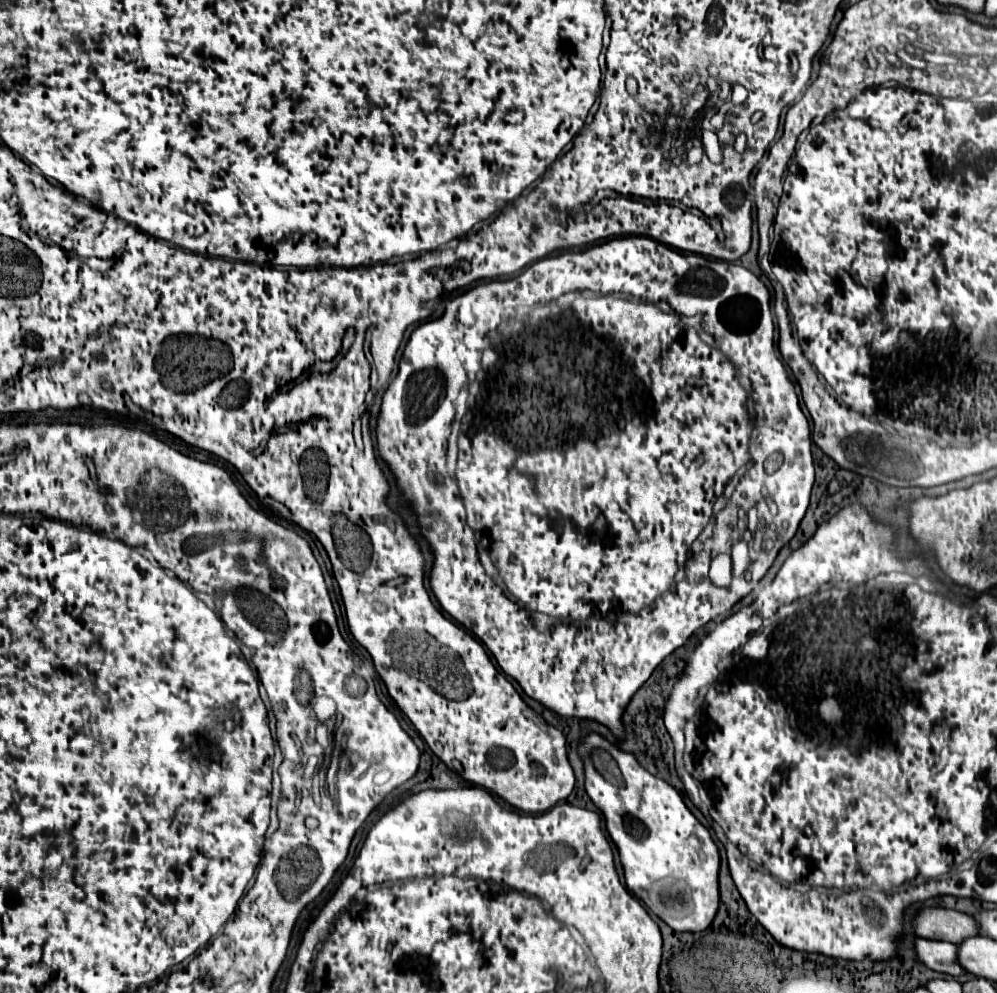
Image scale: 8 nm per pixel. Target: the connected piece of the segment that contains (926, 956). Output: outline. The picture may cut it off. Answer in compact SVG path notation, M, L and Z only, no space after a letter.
M916 937L914 953L916 953L918 961L922 961L922 965L926 965L928 969L934 969L938 973L946 973L952 977L964 973L964 969L956 961L956 945L954 943L930 941L930 939Z

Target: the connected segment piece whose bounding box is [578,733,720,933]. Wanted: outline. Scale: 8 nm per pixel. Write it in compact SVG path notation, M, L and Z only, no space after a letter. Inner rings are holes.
M586 733L580 739L578 755L584 761L586 793L592 799L592 803L600 809L606 823L606 831L620 853L620 863L624 869L628 889L636 897L640 897L646 903L646 907L662 921L666 921L674 931L692 931L692 933L704 931L718 911L718 895L720 895L718 893L720 855L708 829L690 813L690 809L684 805L680 793L674 787L650 775L632 753L622 751L606 737L598 733ZM596 747L606 749L618 761L618 767L624 777L624 787L614 787L594 769L590 753ZM666 877L682 879L690 887L692 909L688 909L686 915L682 915L680 911L674 913L672 905L668 907L668 903L658 905L660 901L658 893L650 891L656 881L662 881Z

